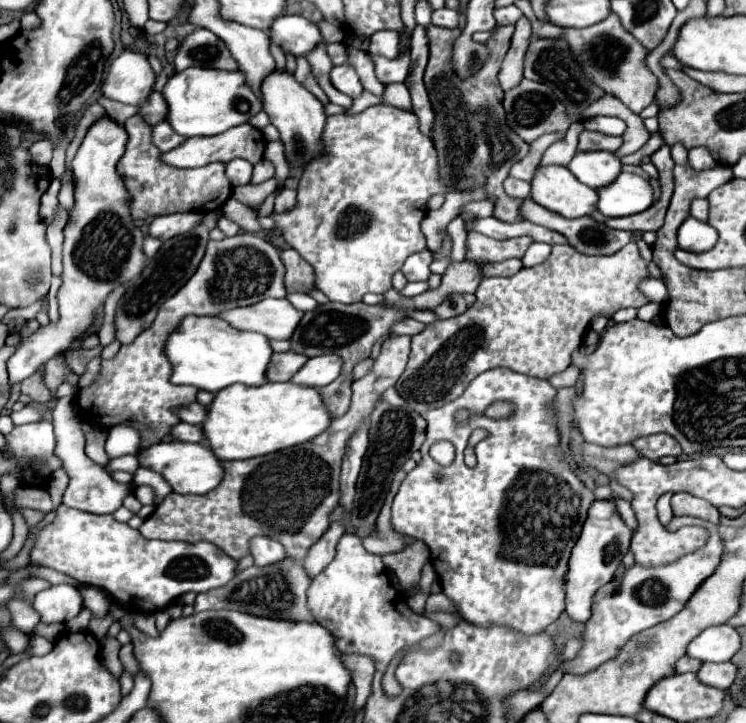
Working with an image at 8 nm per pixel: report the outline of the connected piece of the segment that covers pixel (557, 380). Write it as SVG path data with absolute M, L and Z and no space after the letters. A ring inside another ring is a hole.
M571 365L562 373L558 373L550 377L548 381L554 388L560 389L562 387L574 386L578 377L579 369Z

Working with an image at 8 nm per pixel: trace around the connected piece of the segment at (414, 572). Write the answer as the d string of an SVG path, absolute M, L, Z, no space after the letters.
M414 541L402 552L384 555L382 560L387 569L398 575L402 591L410 591L421 578L422 567L430 561L430 551L424 541Z

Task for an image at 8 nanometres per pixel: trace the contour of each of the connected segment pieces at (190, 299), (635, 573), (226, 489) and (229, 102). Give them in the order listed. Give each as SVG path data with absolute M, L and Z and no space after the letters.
M238 233L222 241L208 241L206 255L192 275L192 279L172 295L158 311L154 323L140 333L132 343L122 345L112 359L104 359L98 377L88 385L80 387L76 395L76 407L80 419L96 427L128 425L140 433L138 451L160 443L174 425L178 425L176 407L184 407L196 401L196 387L172 385L172 365L164 353L168 335L180 325L186 315L220 315L222 311L254 305L268 297L286 297L284 287L284 265L274 245L256 233Z
M682 516L674 517L666 529L674 532L691 525L704 525L710 531L710 539L700 551L694 551L682 557L680 561L662 565L662 567L646 569L642 565L634 565L632 569L624 571L620 585L618 585L618 579L614 579L596 593L594 605L592 605L592 617L586 623L586 629L582 633L584 647L572 661L566 661L562 665L566 673L582 675L582 673L596 669L600 663L614 659L614 655L618 655L618 651L626 645L630 637L670 619L674 613L680 613L682 607L688 603L690 595L694 595L694 591L700 587L700 583L704 583L704 579L708 579L716 571L718 561L722 559L722 551L724 551L716 523L696 519L696 517Z
M410 335L386 339L372 371L360 381L354 381L348 413L334 419L326 433L286 451L224 463L226 475L216 489L206 495L168 495L138 531L146 539L184 543L210 541L226 551L234 561L248 555L248 543L252 537L266 535L286 545L288 557L298 559L300 563L306 557L306 551L330 527L328 515L338 507L340 465L350 435L370 419L378 397L388 387L396 385L406 367L408 353Z
M190 67L172 75L162 91L168 103L168 123L176 133L194 135L218 135L230 127L248 123L250 117L262 111L262 99L250 89L242 71L218 71L204 67Z

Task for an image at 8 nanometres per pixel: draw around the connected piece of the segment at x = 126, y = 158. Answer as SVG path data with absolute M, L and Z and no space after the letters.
M134 119L128 123L128 145L126 145L126 153L122 155L122 159L118 161L118 175L124 181L126 191L130 193L130 215L132 219L150 219L150 217L158 217L158 215L166 215L166 213L178 213L178 211L214 211L220 209L226 199L232 193L232 185L224 175L224 163L210 163L206 167L198 167L198 169L178 169L178 167L170 167L166 165L160 155L162 151L158 147L154 147L152 143L152 135L150 135L152 127L148 123L144 123L142 119Z

